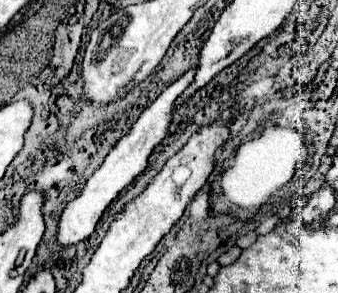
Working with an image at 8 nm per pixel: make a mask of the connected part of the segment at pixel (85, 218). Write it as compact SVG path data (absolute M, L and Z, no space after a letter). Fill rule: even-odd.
M192 69L182 75L176 83L172 83L168 89L164 89L156 101L152 101L144 111L142 115L138 117L138 121L132 125L132 129L112 147L112 151L104 157L102 165L88 177L86 185L82 187L80 195L76 199L72 199L60 219L58 219L58 233L56 233L56 241L58 241L58 247L64 249L64 247L70 247L70 245L76 245L84 239L88 239L92 233L94 233L94 227L98 223L98 219L102 217L104 209L118 197L120 191L124 191L148 165L148 157L152 153L152 149L166 137L166 131L168 131L168 125L172 121L172 115L174 115L174 107L172 103L176 101L176 97L180 95L180 91L184 91L184 87L188 87L188 83L192 81Z

